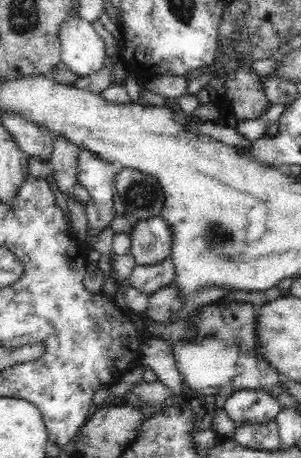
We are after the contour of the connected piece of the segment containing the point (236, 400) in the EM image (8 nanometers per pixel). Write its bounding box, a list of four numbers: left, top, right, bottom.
[223,389,283,428]

